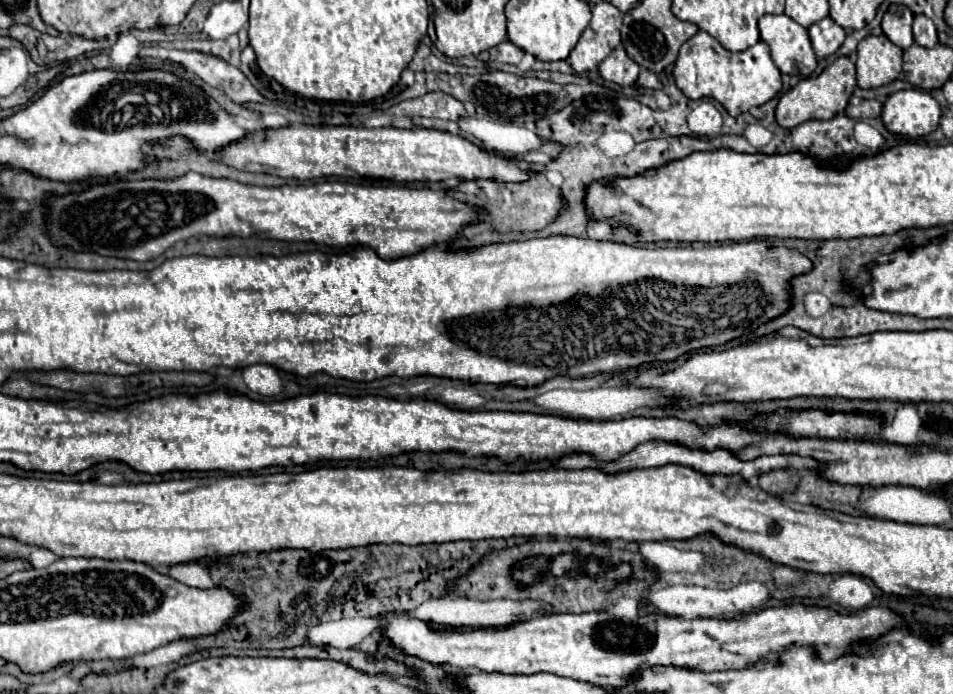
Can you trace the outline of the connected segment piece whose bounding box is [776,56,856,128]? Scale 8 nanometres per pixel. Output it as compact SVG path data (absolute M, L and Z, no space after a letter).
M840 56L830 66L822 70L816 78L802 78L794 88L790 88L776 106L776 122L782 128L794 128L808 120L830 120L836 114L844 112L852 92L856 88L856 66L850 58Z

